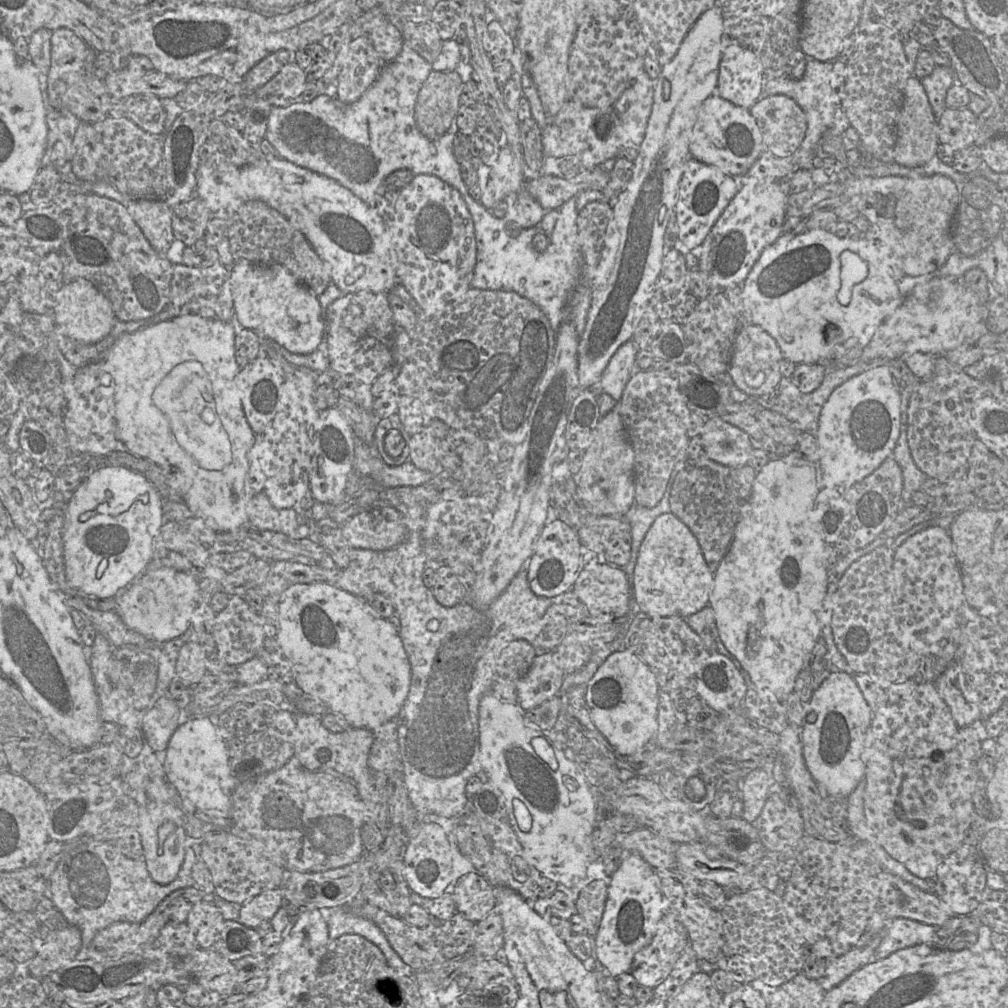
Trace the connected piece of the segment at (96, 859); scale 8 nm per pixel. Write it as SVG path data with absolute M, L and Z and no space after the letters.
M78 839L65 842L65 854L58 863L48 883L48 894L57 910L65 917L68 925L77 927L81 932L82 948L76 956L76 960L88 959L88 947L95 935L109 925L125 921L130 923L141 923L149 916L156 907L172 892L179 889L194 887L207 894L214 894L212 885L199 887L191 875L192 866L197 861L192 848L186 848L184 861L177 877L167 885L154 882L147 870L144 859L132 860L124 856L113 842L96 841L94 839Z

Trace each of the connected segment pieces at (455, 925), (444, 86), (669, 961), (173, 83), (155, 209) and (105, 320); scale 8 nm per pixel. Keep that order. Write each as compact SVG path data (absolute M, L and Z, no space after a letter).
M459 912L450 919L440 922L440 926L436 929L436 944L446 959L471 954L475 924Z
M433 71L419 93L415 107L418 130L437 140L450 128L461 106L464 82L456 71Z
M669 908L650 944L635 955L630 973L638 985L656 987L670 974L688 943L686 928Z
M127 67L113 70L103 82L110 95L120 99L136 94L154 94L160 99L175 98L187 84L161 72L134 73Z
M131 199L127 211L151 246L166 257L173 240L172 209L162 200Z
M83 278L61 283L52 317L63 334L84 344L93 344L104 339L111 332L116 320L109 299L96 286Z

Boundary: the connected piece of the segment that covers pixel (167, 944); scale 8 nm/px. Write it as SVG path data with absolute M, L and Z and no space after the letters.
M168 922L158 936L160 946L173 957L182 959L196 950L196 940L186 922Z

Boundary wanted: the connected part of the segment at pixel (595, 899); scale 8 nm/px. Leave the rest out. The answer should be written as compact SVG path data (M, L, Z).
M593 880L578 893L576 900L577 912L586 922L586 933L595 937L608 894L608 884L604 880Z

